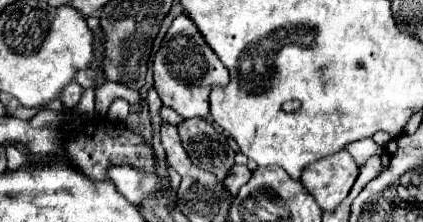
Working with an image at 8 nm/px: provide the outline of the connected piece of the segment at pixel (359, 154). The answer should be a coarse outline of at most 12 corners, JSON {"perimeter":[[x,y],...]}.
{"perimeter":[[371,138],[349,144],[345,150],[359,166],[377,154],[377,146]]}

